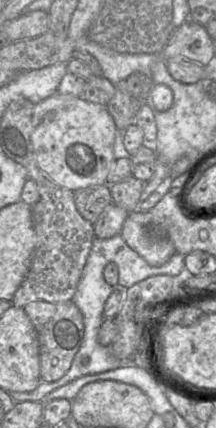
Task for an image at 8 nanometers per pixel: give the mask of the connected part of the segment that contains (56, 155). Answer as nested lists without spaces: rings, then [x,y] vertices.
[[[54,93],[34,106],[31,144],[37,163],[56,184],[75,191],[103,185],[114,166],[116,126],[106,105]]]

